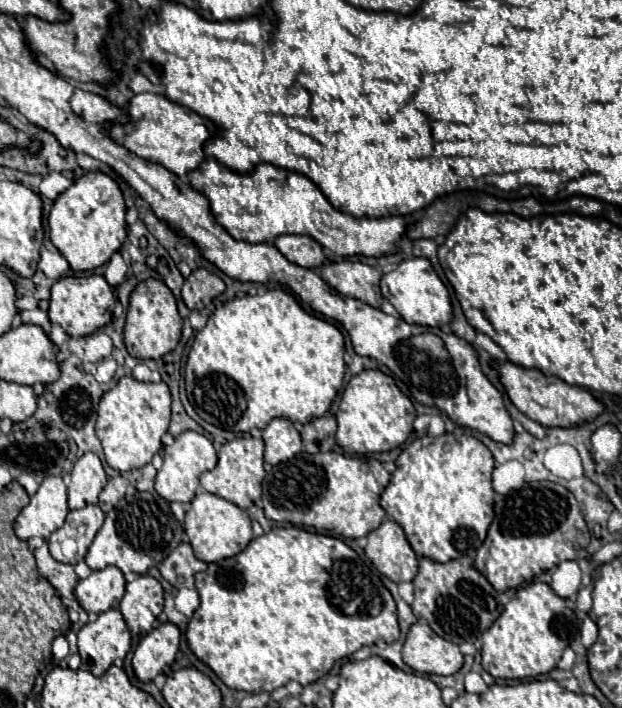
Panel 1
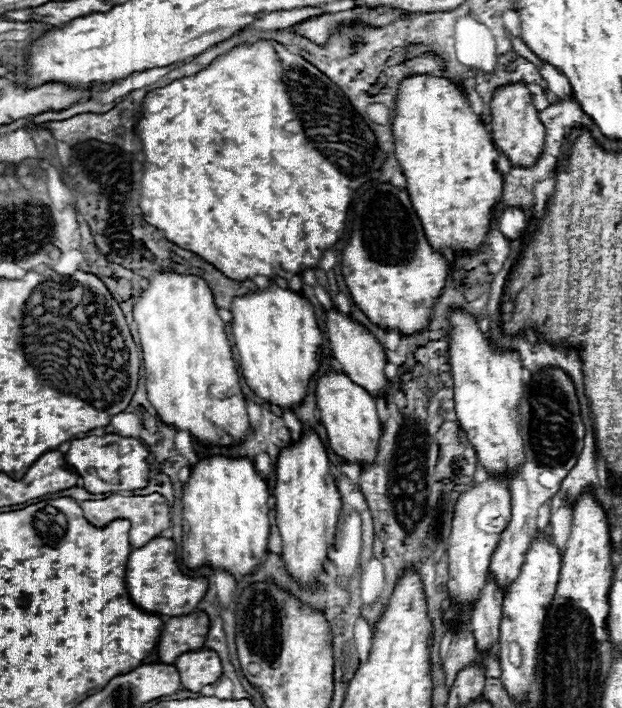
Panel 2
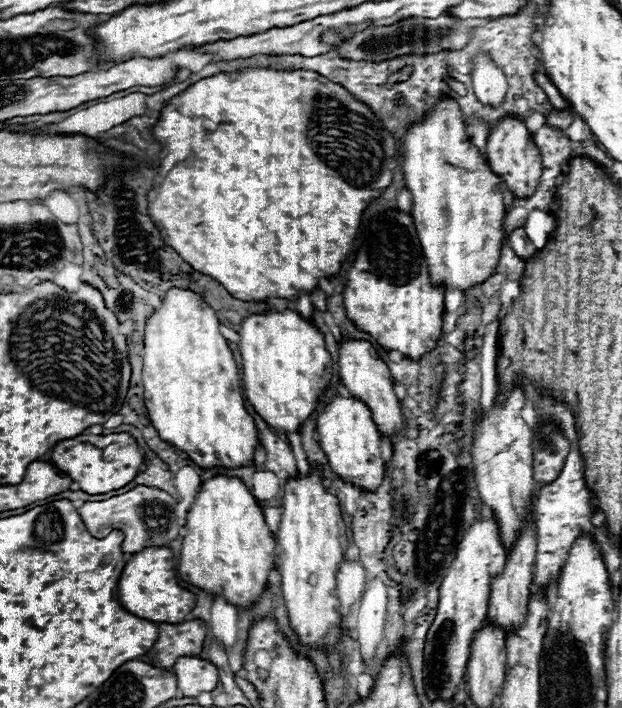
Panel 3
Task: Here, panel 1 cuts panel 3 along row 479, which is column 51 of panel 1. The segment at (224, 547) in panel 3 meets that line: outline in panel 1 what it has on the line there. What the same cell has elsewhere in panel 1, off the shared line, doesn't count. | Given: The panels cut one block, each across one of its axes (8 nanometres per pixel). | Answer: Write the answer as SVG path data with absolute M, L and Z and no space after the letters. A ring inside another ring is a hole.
M88 172L80 176L66 192L58 196L48 216L50 240L76 272L94 270L118 252L128 236L124 194L114 178L104 172Z

